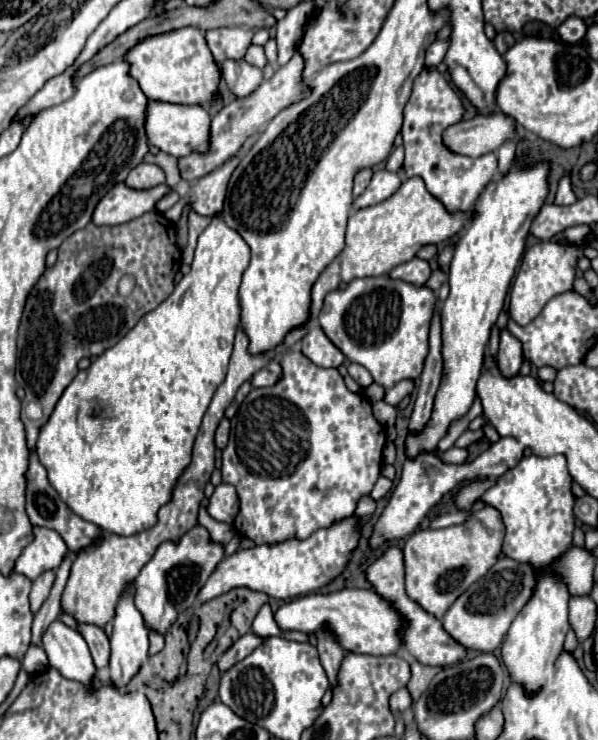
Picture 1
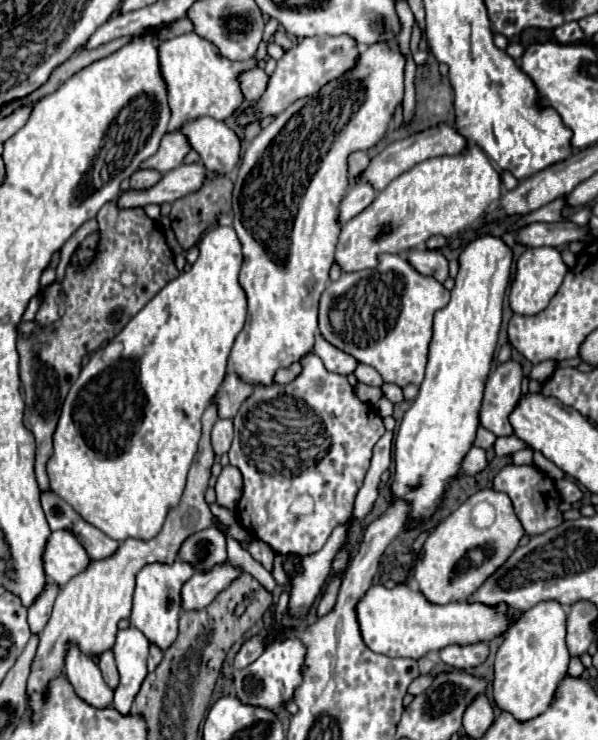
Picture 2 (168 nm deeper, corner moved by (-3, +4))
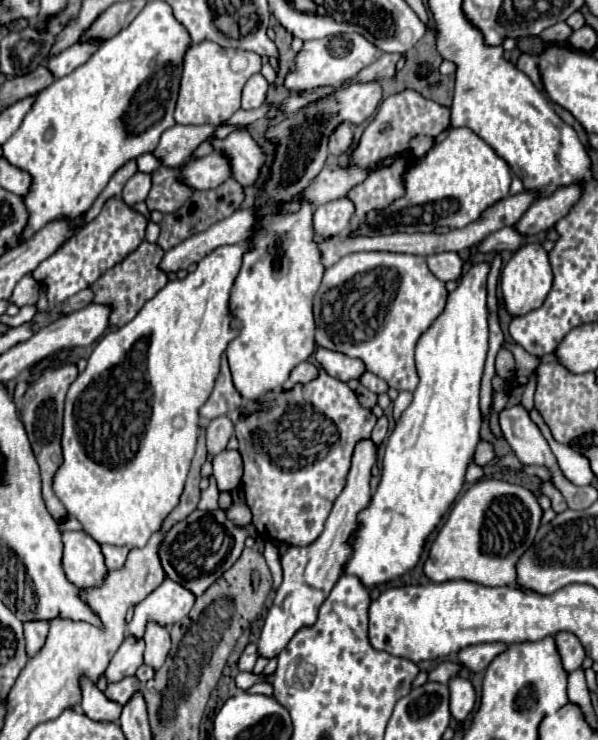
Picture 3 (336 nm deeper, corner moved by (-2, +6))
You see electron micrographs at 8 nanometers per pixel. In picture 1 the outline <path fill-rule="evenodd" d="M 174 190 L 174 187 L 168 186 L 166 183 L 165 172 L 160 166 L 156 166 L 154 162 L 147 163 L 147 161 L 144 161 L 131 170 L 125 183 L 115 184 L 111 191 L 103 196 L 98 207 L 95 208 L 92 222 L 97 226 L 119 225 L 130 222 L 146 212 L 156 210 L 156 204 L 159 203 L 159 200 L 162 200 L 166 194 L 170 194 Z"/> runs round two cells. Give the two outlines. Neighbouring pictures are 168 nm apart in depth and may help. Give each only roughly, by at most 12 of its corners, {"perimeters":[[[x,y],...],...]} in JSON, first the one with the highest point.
{"perimeters":[[[144,161],[124,184],[146,190],[166,183],[163,169]],[[115,184],[99,201],[92,222],[119,225],[156,210],[175,188],[146,190]]]}

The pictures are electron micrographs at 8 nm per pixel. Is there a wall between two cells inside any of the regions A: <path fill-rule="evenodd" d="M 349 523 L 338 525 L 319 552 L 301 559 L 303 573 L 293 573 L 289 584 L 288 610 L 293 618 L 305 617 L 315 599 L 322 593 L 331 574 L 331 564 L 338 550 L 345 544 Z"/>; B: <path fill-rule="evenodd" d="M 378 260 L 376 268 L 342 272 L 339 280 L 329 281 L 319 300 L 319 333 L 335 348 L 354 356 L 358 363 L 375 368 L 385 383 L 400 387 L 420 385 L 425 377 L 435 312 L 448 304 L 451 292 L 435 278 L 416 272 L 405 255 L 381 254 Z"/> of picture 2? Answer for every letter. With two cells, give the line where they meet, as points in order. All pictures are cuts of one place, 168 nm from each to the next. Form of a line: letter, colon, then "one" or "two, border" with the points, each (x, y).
A: one
B: one

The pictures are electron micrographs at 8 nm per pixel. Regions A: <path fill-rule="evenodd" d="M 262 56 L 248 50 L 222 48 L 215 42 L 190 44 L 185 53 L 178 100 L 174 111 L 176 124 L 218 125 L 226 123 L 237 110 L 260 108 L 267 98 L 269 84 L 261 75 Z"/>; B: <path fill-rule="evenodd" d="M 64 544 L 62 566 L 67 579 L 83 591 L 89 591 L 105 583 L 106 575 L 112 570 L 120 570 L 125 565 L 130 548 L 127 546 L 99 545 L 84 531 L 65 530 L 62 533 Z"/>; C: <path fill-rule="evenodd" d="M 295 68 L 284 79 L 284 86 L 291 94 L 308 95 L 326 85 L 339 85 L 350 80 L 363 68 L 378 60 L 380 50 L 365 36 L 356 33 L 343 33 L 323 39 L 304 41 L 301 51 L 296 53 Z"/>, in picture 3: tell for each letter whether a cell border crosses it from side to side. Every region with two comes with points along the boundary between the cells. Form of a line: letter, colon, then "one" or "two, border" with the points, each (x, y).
A: two, border (260, 73), (255, 73), (244, 84), (241, 90), (241, 108)
B: two, border (101, 545), (100, 550), (104, 556), (105, 565), (110, 570)
C: one

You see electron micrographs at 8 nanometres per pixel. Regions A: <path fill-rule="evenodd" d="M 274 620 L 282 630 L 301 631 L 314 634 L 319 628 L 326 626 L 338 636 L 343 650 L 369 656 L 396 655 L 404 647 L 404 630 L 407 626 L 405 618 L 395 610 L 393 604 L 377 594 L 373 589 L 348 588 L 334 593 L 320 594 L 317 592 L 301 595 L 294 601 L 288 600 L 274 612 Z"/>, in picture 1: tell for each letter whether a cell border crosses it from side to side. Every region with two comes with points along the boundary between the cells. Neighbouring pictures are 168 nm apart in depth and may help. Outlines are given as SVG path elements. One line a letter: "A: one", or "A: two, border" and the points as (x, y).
A: one

